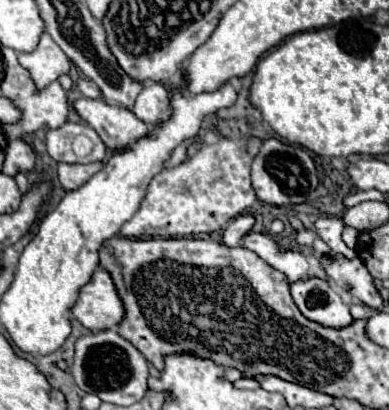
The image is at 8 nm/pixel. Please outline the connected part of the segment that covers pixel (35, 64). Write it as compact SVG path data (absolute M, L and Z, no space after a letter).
M48 33L42 35L36 51L18 53L18 61L22 67L26 67L26 71L30 71L36 91L42 91L46 85L50 85L52 81L58 81L62 75L68 75L72 67L72 61L52 41Z

